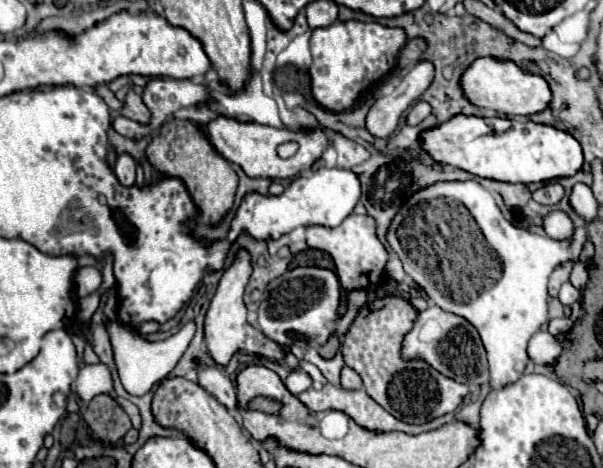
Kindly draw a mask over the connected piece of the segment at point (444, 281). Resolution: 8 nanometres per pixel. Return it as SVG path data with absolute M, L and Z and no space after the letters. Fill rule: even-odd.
M465 180L465 182L435 182L433 186L415 192L415 196L411 196L399 208L395 218L391 220L385 238L391 246L391 250L401 258L405 272L427 292L427 296L441 310L463 316L477 328L477 332L483 340L483 346L487 350L491 384L493 384L493 388L499 388L509 382L517 382L521 378L521 374L529 362L527 342L529 342L531 334L535 334L543 324L547 324L547 300L549 300L547 280L549 280L549 274L559 262L565 262L567 258L575 258L575 254L581 252L587 232L585 232L585 228L575 230L575 242L555 242L547 236L531 234L529 230L517 228L511 222L507 222L495 202L495 198L479 182ZM431 196L441 198L441 208L443 208L441 212L445 212L447 200L459 200L469 210L473 220L477 222L477 226L483 234L483 240L469 242L469 236L459 234L459 242L457 242L457 238L453 234L449 234L451 238L441 236L437 232L433 234L431 222L425 220L425 216L429 214L429 198Z

